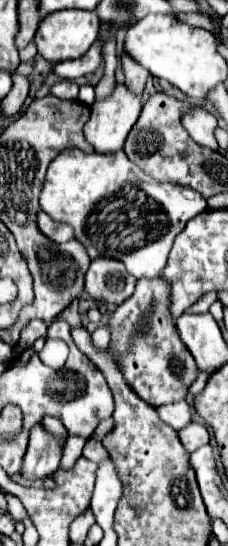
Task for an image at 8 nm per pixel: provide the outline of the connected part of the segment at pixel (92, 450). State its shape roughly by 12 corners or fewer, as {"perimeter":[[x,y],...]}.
{"perimeter":[[87,441],[83,455],[95,463],[107,459],[101,441]]}

